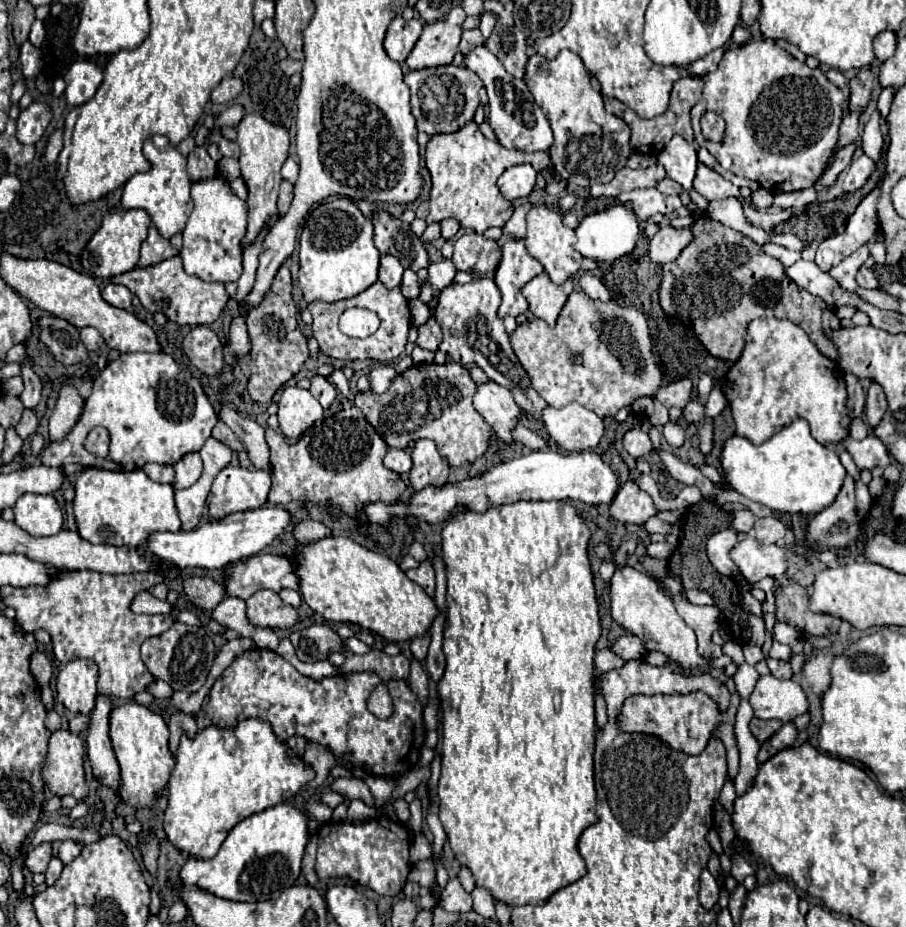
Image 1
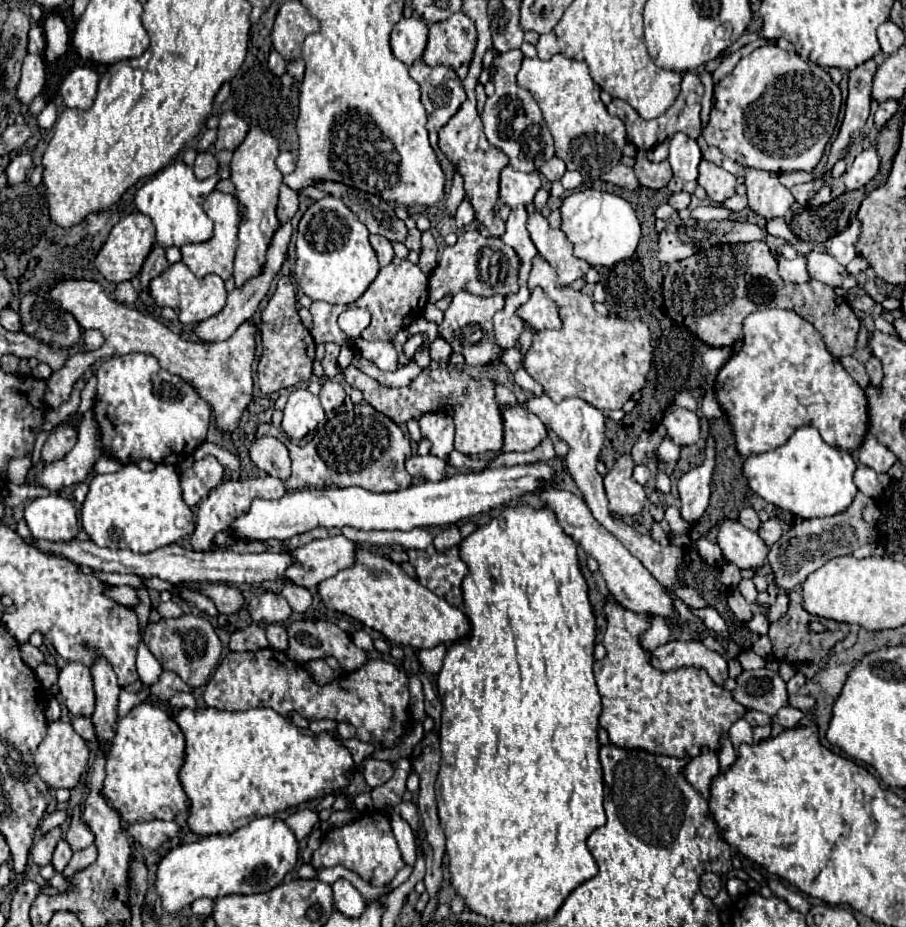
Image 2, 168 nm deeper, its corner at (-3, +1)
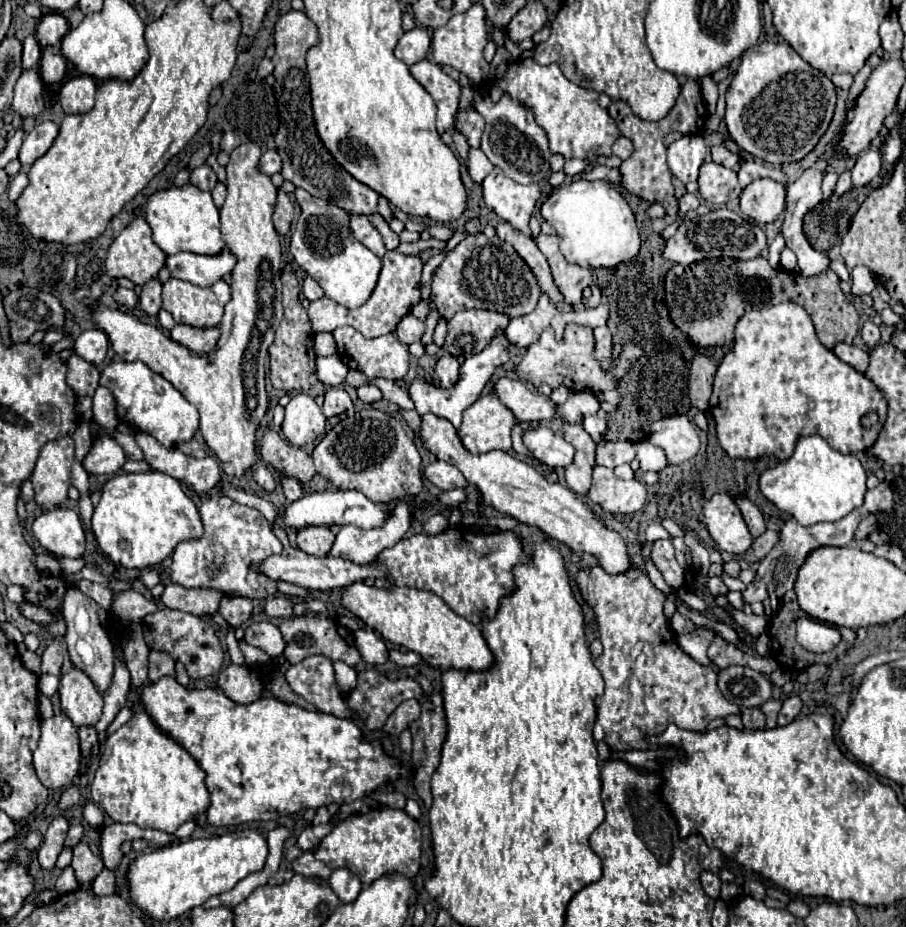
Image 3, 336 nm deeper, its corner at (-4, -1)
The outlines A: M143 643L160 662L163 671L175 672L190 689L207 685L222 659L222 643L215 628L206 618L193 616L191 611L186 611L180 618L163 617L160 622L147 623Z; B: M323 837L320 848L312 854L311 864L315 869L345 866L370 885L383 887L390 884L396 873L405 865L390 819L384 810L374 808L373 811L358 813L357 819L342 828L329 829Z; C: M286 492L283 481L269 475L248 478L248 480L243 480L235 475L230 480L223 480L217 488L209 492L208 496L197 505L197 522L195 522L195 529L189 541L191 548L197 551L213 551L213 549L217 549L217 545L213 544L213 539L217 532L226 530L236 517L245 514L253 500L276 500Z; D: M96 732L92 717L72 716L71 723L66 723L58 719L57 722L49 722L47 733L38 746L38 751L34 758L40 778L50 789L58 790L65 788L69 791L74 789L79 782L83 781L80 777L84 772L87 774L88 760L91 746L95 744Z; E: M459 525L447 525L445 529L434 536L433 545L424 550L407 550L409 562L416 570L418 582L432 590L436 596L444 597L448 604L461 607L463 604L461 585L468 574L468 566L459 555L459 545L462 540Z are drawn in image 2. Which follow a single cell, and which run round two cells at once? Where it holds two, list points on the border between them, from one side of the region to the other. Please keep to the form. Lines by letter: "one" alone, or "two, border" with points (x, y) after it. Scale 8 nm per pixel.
A: one
B: one
C: one
D: two, border (71, 722), (71, 726), (90, 744)
E: two, border (433, 545), (441, 552), (454, 545), (458, 546)

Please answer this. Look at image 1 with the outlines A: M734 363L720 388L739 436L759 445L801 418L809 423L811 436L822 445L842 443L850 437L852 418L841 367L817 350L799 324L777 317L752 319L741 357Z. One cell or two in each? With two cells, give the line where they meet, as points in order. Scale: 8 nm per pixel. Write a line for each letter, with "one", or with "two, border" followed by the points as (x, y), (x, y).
A: one

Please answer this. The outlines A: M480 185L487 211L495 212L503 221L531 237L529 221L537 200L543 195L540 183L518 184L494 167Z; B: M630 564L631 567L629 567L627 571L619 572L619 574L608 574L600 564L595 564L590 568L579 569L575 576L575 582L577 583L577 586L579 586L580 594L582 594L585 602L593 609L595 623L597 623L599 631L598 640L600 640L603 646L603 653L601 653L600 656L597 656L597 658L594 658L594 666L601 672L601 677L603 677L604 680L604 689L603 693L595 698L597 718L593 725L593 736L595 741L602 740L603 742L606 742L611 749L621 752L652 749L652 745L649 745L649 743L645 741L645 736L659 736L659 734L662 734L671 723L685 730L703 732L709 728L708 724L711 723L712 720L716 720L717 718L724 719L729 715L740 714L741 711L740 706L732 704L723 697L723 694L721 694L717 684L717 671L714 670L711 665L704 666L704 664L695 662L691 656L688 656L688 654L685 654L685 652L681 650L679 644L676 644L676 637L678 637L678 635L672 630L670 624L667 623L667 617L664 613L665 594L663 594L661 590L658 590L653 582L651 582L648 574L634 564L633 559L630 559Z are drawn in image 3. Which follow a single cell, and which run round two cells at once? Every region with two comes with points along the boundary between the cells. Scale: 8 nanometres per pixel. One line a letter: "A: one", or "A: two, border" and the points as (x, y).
A: one
B: one

